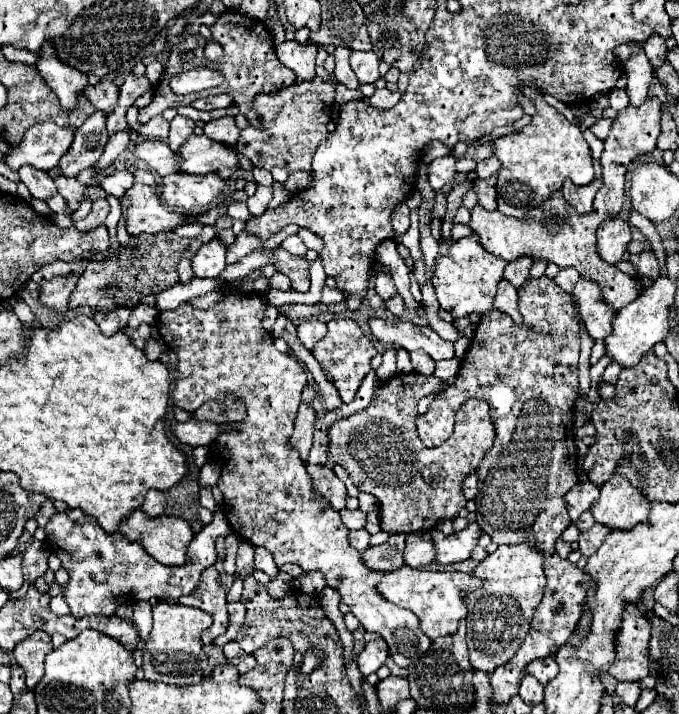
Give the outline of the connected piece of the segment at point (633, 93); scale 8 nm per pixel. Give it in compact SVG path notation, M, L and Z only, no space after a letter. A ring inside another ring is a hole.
M628 42L632 48L630 60L624 64L624 78L628 86L628 96L634 106L640 106L644 96L648 96L648 86L652 82L652 66L642 52L642 44L638 42Z

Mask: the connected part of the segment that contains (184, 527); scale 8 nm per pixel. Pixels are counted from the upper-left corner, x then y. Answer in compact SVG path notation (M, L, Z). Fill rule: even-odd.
M142 510L132 512L122 524L120 532L128 540L138 540L144 550L166 566L184 566L186 548L192 540L192 528L186 520L176 516L148 518Z

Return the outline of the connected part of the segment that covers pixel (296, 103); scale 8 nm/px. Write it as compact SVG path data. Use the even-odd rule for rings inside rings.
M318 76L310 82L298 82L298 84L288 86L288 88L282 88L276 94L260 94L254 98L254 110L258 112L258 126L248 124L240 132L240 140L236 144L236 150L240 154L244 154L246 158L250 158L256 168L272 170L274 166L278 166L278 168L284 168L288 174L298 172L298 170L310 170L312 156L314 156L316 148L328 136L326 124L330 122L332 104L334 104L334 84L324 82Z

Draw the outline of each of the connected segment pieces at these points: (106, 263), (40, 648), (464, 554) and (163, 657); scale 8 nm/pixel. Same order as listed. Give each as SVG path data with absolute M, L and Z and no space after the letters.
M204 226L202 234L196 238L180 238L176 234L132 236L128 246L110 248L106 260L88 264L88 270L84 270L84 274L76 282L76 290L70 296L68 308L74 310L80 306L88 306L100 312L110 312L120 306L120 300L116 300L116 296L122 296L122 306L134 308L142 296L150 296L162 292L168 286L174 286L178 282L178 272L176 272L178 260L182 256L192 258L198 252L198 248L210 242L214 236L216 236L214 226Z
M34 632L14 648L14 660L26 674L26 686L30 690L44 676L44 658L52 652L52 642L46 632Z
M470 522L462 532L454 532L452 536L442 536L438 528L432 528L430 532L432 538L436 540L436 564L452 564L468 560L482 536L482 528L476 522Z
M158 602L152 608L154 626L142 650L142 670L144 678L150 682L168 682L174 686L186 686L200 682L204 678L204 668L208 664L206 654L202 650L200 634L210 628L212 616L182 604Z

